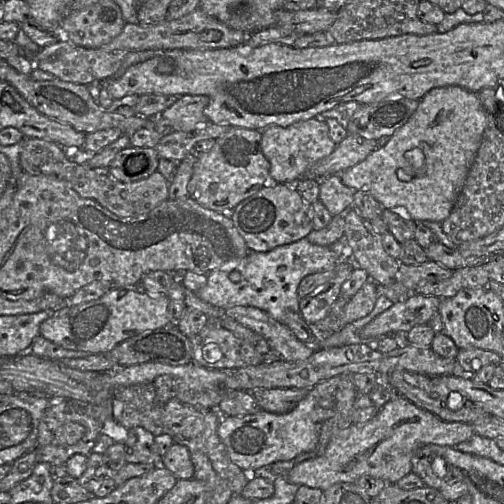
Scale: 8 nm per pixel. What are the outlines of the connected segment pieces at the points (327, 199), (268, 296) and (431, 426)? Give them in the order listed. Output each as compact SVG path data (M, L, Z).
M331 175L319 182L319 200L333 216L343 215L353 207L355 190L344 185L339 175Z
M305 237L267 252L250 251L236 267L209 272L205 287L195 293L202 301L218 307L253 306L259 308L283 323L287 311L299 313L300 298L297 289L300 281L307 275L333 269L339 260L341 259L338 259L327 246L312 244Z
M396 395L374 418L339 431L331 438L323 455L299 463L286 477L298 486L319 488L323 491L337 483L354 483L362 475L396 484L412 472L411 458L418 448L427 444L455 447L474 434L471 424L443 421L432 412L417 407L407 398Z

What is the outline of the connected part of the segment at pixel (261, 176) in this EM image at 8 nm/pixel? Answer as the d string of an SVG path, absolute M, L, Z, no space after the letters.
M234 127L215 139L212 149L199 154L188 183L188 195L200 205L231 215L244 199L265 187L270 180L270 164L261 149L259 130Z

